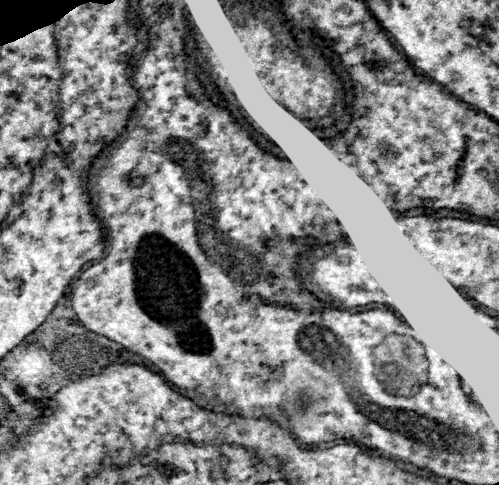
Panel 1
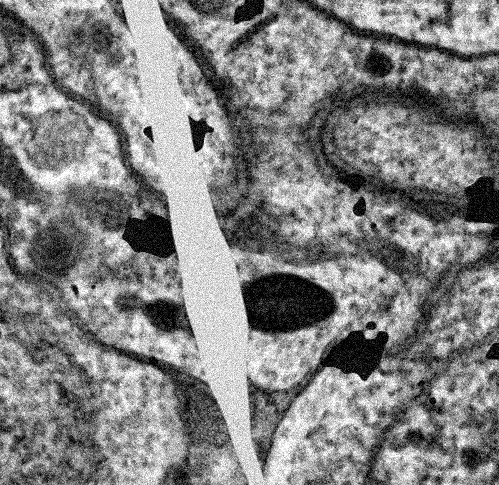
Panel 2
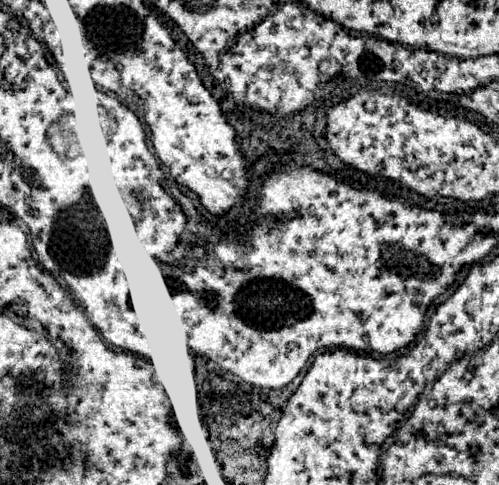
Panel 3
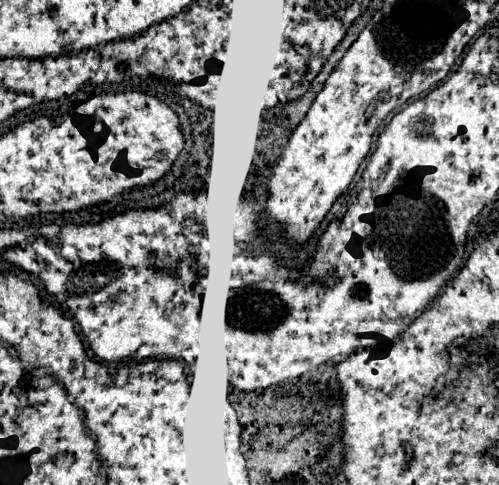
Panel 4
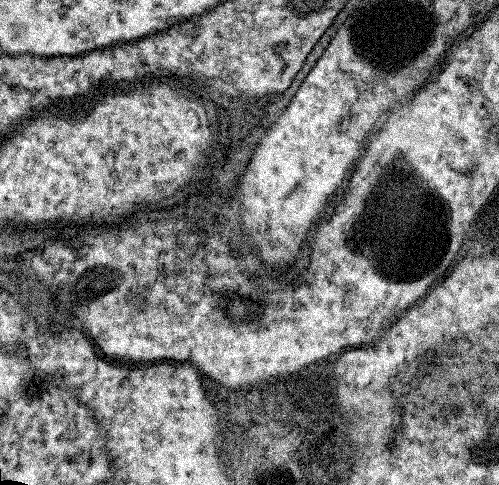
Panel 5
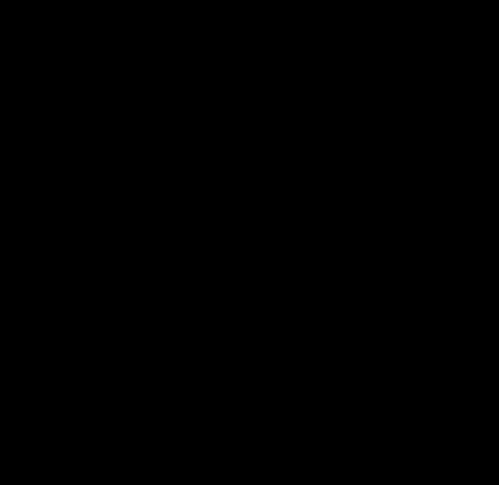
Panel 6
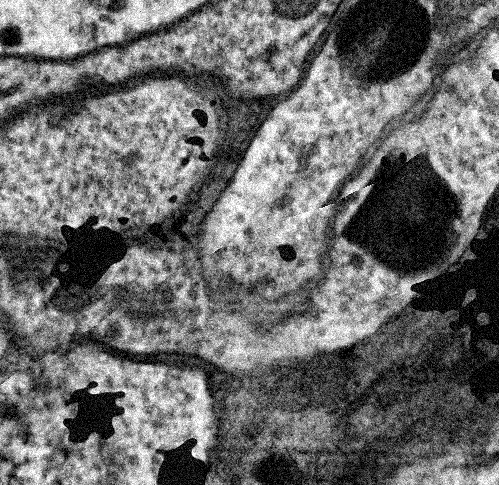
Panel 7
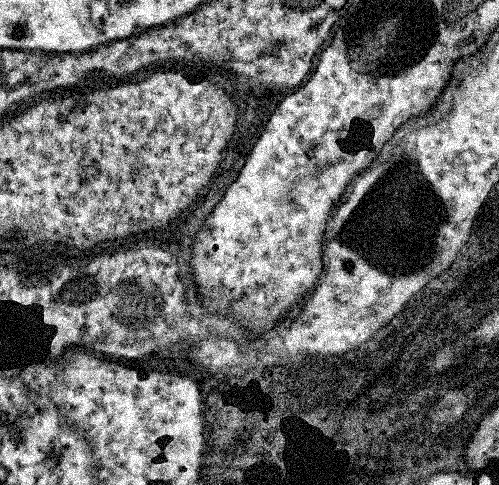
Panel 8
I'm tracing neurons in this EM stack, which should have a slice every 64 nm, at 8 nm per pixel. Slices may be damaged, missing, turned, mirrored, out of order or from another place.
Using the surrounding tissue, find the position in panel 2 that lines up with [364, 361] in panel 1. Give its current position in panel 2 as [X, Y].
[73, 173]

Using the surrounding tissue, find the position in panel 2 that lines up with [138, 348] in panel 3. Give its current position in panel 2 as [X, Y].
[131, 347]

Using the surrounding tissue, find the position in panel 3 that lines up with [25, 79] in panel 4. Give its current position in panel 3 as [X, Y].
[469, 76]

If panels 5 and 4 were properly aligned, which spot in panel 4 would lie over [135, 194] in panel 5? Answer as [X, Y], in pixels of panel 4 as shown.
[115, 193]

